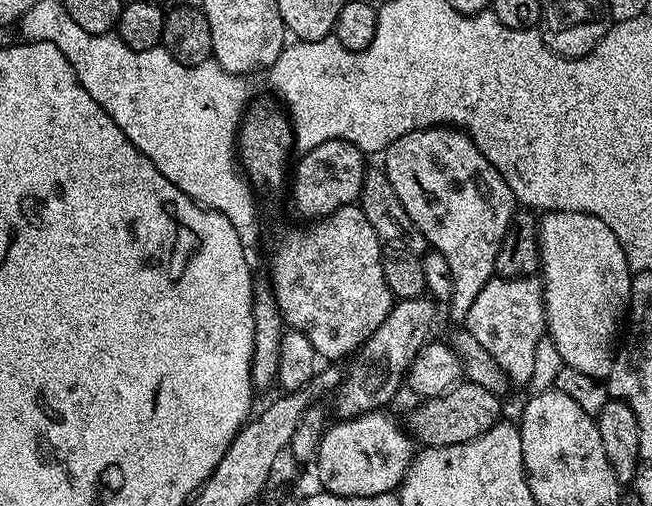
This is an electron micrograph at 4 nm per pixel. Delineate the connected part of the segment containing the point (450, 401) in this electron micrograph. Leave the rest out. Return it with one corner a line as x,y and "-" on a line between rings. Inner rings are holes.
461,382
449,392
441,396
429,396
413,410
406,420
406,428
421,445
430,448
465,444
490,430
500,423
501,397
497,393
486,390
486,386
-
420,439
420,440
419,440

